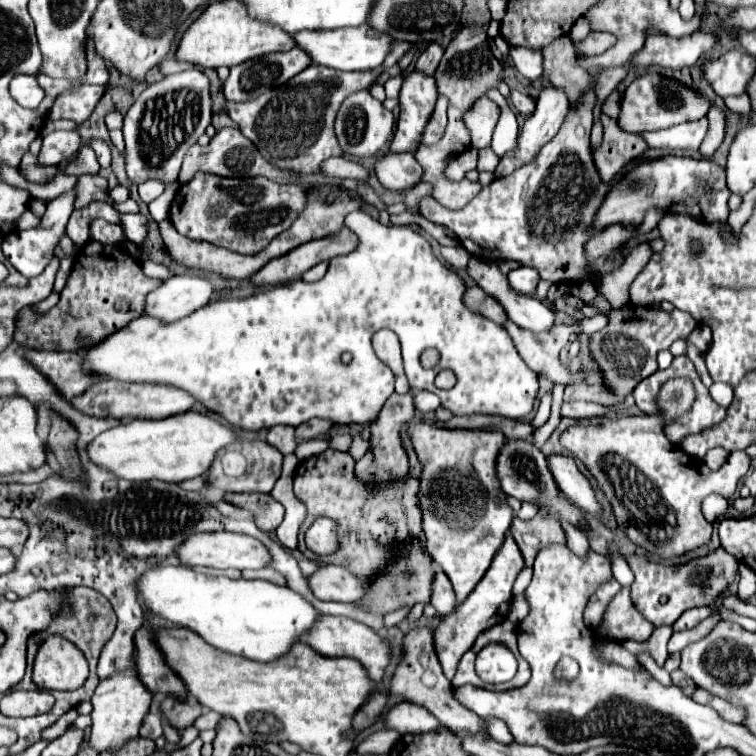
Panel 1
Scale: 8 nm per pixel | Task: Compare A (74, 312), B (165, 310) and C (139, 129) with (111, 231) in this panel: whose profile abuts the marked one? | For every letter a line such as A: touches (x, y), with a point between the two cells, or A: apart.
A: touches (106, 242)
B: apart
C: apart

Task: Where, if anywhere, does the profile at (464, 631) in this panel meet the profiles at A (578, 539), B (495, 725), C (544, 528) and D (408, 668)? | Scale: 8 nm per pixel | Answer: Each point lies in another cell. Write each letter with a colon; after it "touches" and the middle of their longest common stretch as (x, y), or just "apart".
A: apart
B: apart
C: touches (518, 548)
D: touches (437, 657)

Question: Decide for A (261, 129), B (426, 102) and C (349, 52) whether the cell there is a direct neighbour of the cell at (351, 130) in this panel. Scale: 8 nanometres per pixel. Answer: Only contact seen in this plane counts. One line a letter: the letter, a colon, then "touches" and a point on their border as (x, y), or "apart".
A: touches (335, 117)
B: touches (391, 137)
C: apart

